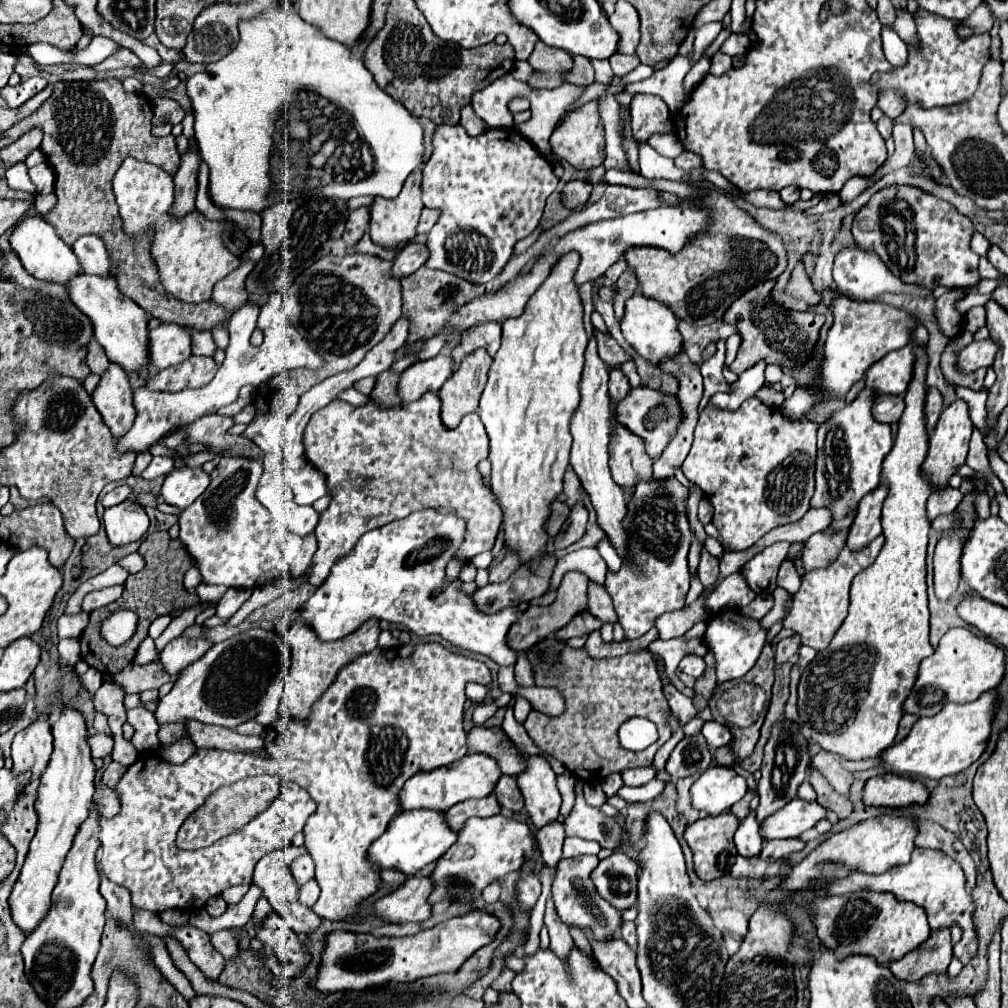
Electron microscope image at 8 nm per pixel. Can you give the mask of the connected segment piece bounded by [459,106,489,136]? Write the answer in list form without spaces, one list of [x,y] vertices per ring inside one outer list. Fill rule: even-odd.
[[[465,106],[461,110],[461,122],[459,124],[465,128],[465,132],[469,136],[479,136],[479,134],[483,134],[489,128],[489,126],[483,124],[483,120],[479,116],[475,116],[475,112],[473,112],[471,106]]]

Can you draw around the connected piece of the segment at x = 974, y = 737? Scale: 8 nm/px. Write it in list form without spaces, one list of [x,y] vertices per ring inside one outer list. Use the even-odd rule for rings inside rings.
[[[997,690],[985,692],[979,700],[967,704],[945,704],[945,708],[931,716],[919,718],[911,728],[909,736],[887,748],[879,760],[895,774],[923,776],[923,778],[943,778],[949,774],[959,774],[969,768],[987,748],[991,734],[991,724],[997,710]]]

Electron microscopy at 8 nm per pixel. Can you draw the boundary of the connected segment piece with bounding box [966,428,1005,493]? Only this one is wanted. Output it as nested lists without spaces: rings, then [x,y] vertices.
[[[974,428],[971,435],[966,463],[973,470],[985,474],[985,476],[990,479],[991,486],[996,493],[1005,493],[1005,489],[1003,488],[1001,481],[991,470],[989,459],[987,457],[987,449],[983,442],[983,435],[978,428]]]

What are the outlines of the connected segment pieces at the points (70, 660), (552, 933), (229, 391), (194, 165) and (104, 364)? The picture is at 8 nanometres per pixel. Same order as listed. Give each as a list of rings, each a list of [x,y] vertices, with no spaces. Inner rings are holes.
[[[61,640],[59,642],[59,662],[63,666],[75,666],[79,660],[79,642],[77,640]]]
[[[547,898],[547,910],[545,910],[545,926],[549,930],[549,938],[551,938],[551,944],[549,948],[561,958],[565,960],[573,948],[573,938],[569,934],[569,928],[563,926],[563,922],[559,920],[557,912],[555,912],[555,906],[553,906],[553,900]]]
[[[235,314],[229,322],[229,336],[231,336],[231,342],[225,352],[227,354],[225,362],[207,386],[195,388],[195,390],[181,390],[175,394],[153,392],[143,386],[133,392],[133,404],[137,410],[137,418],[135,418],[133,428],[123,438],[117,440],[119,452],[135,452],[135,454],[149,452],[151,446],[155,446],[159,440],[163,440],[171,432],[179,430],[181,426],[187,426],[187,424],[199,420],[201,416],[215,414],[221,406],[233,404],[238,398],[241,386],[245,386],[245,384],[263,384],[289,368],[301,368],[301,366],[319,368],[323,364],[323,358],[317,356],[309,348],[309,344],[301,338],[301,334],[295,328],[283,328],[283,334],[279,334],[279,340],[263,340],[263,344],[255,348],[251,344],[239,344],[237,314]]]
[[[187,150],[187,154],[181,156],[181,166],[179,166],[177,174],[173,176],[175,200],[173,200],[173,206],[171,206],[171,216],[175,216],[175,218],[187,216],[187,212],[195,212],[195,192],[197,192],[197,170],[199,170],[199,162],[201,162],[201,156],[199,156],[197,150]]]
[[[91,340],[87,348],[89,348],[89,352],[87,352],[87,364],[89,364],[91,372],[95,372],[97,376],[103,376],[103,372],[109,368],[109,360],[107,360],[103,348],[99,346],[97,340]]]

